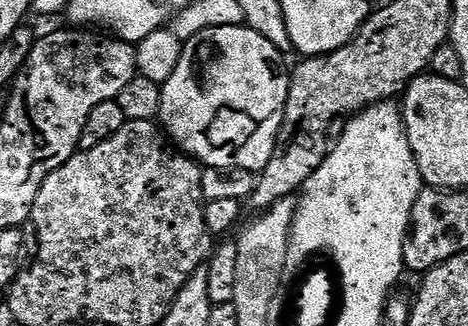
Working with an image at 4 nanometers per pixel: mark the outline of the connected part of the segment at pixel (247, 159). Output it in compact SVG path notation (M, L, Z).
M246 24L201 31L185 42L177 71L162 85L159 112L162 128L168 138L200 166L241 167L241 171L258 175L269 163L281 131L291 75L289 65L283 62L282 51L267 37L270 36L266 32L249 29Z

